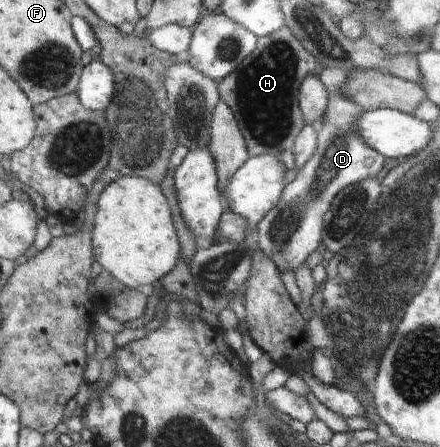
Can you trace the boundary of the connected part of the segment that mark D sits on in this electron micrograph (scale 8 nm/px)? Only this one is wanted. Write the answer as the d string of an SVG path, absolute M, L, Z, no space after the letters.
M324 68L320 81L329 91L329 102L323 120L317 129L317 144L309 160L298 169L296 178L287 183L280 201L257 223L259 251L277 265L279 273L294 271L308 255L322 248L323 217L330 209L334 196L343 188L366 178L374 178L384 167L384 156L372 149L359 136L356 123L366 111L341 88L347 83L352 68Z

